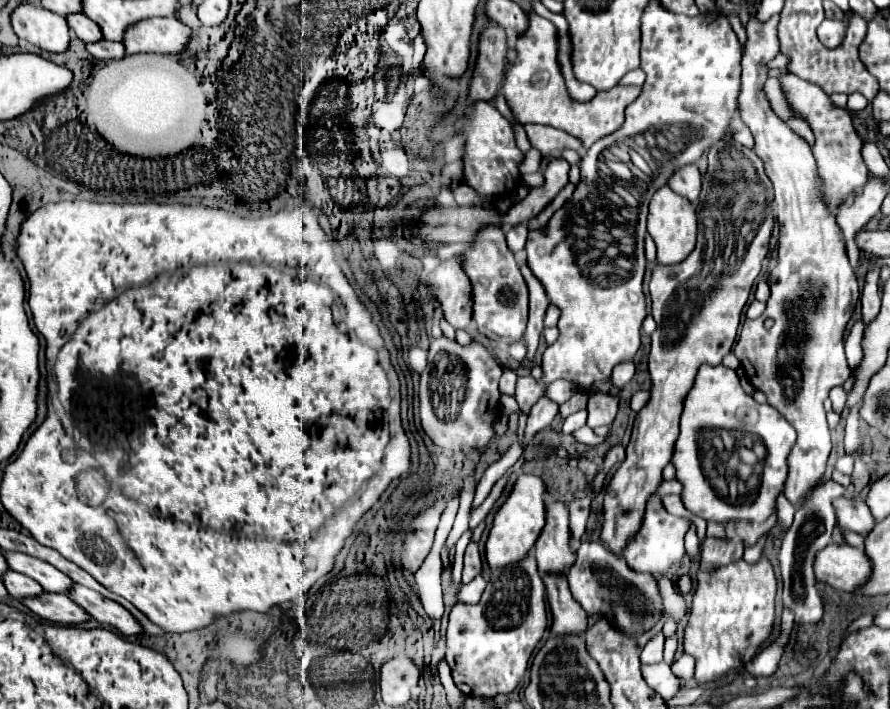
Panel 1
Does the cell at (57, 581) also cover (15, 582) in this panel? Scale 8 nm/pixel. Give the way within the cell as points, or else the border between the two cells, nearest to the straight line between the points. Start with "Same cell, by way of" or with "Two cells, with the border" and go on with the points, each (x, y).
Two cells, with the border (10, 570), (17, 571), (18, 573), (23, 573), (24, 575), (27, 575), (28, 577), (34, 579), (34, 581), (37, 581), (43, 587), (43, 592)

